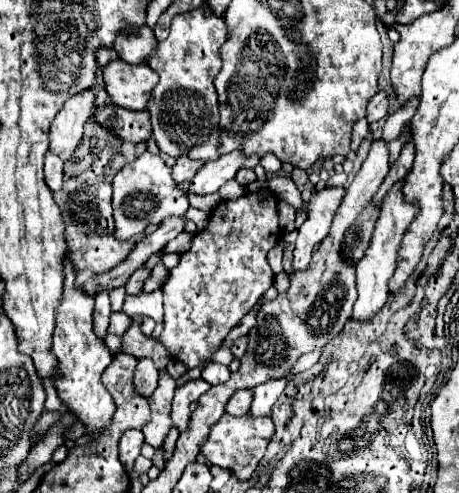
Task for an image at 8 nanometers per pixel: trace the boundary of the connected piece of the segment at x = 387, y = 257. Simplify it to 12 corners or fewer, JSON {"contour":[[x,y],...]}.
{"contour":[[398,180],[384,196],[370,248],[356,264],[356,320],[388,300],[396,250],[416,206]]}

